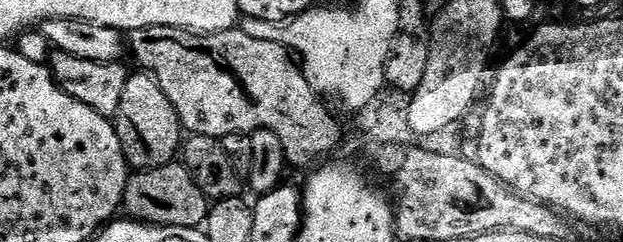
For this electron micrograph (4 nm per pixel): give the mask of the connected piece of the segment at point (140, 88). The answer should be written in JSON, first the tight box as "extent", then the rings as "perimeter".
{"extent":[115,70,183,169],"perimeter":[[[144,70],[134,71],[127,78],[115,127],[130,169],[162,168],[165,164],[174,163],[182,151],[183,129],[179,114],[175,106],[171,106],[171,98],[163,94],[163,86],[159,86],[157,79]]]}

